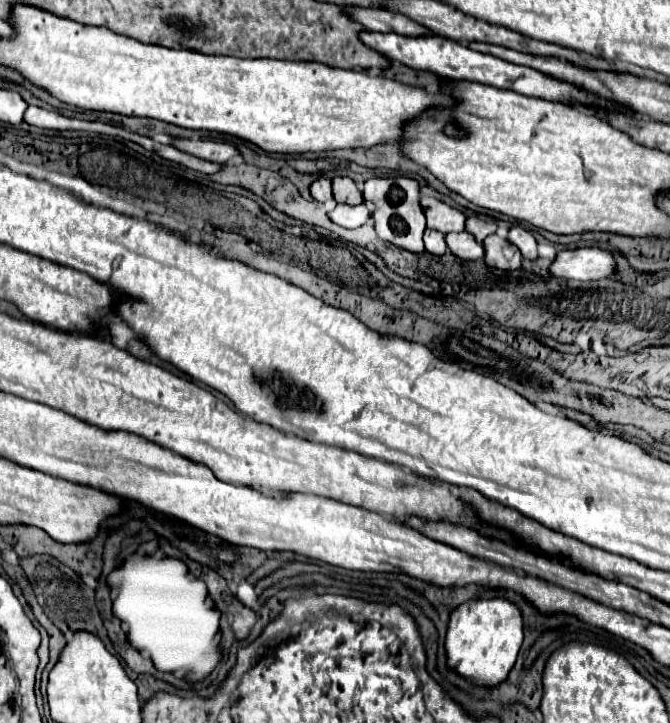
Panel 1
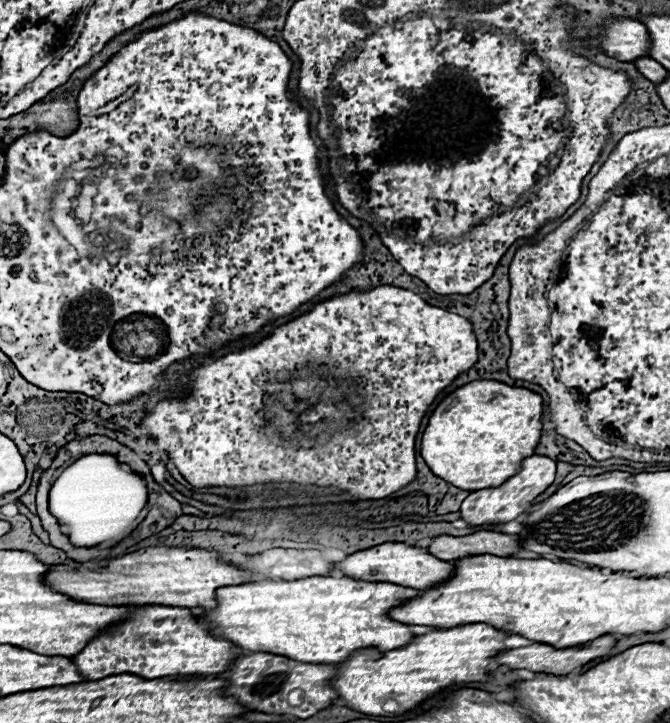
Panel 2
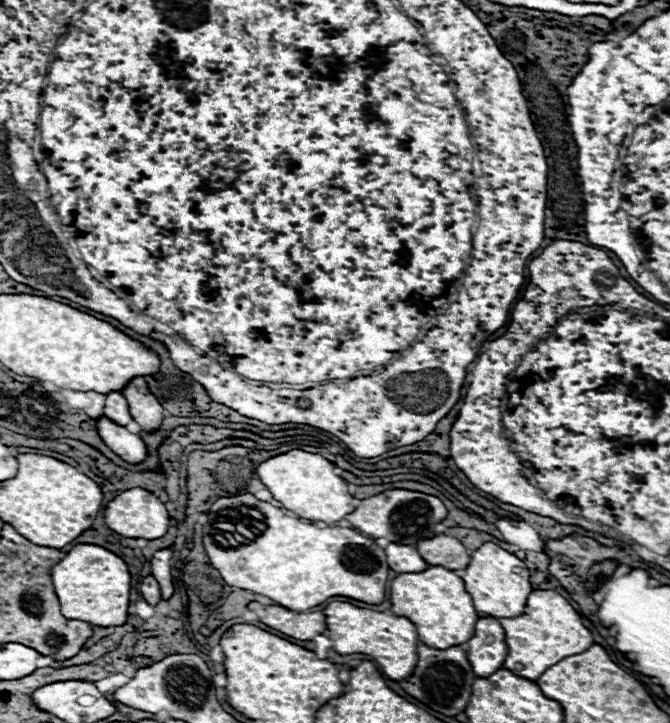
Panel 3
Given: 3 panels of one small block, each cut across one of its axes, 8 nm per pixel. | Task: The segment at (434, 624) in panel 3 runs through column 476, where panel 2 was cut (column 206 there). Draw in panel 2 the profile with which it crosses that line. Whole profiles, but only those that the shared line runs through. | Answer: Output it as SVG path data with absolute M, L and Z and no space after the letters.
M320 576L294 582L260 580L256 584L220 588L216 592L216 612L196 610L196 614L214 624L212 632L216 636L226 636L244 650L270 652L310 664L340 664L360 648L388 652L410 644L416 634L410 626L392 620L390 610L420 594L422 590L392 582L366 582L346 576Z

